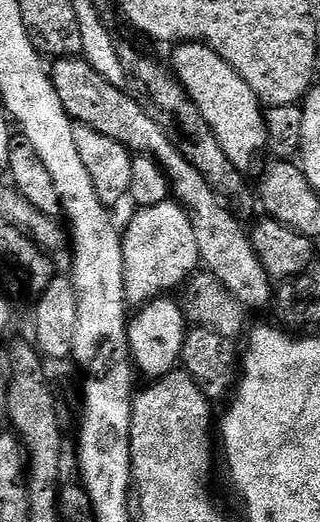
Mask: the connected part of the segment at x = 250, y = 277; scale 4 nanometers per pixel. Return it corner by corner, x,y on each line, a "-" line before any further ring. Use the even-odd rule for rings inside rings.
82,57
56,59
49,73
62,106
72,121
93,127
111,140
119,141
130,152
147,155
162,166
174,201
186,206
191,216
191,223
197,232
199,256
206,273
221,280
221,284
225,284
225,288
229,288
229,292
233,292
233,296
237,296
239,303
246,306
248,311
263,310
266,306
268,309
273,302
273,280
265,272
257,252
253,252
250,233
245,226
243,230
238,222
240,219
224,205
205,176
201,176
201,172
197,172
197,168
193,168
193,164
181,156
161,124
157,124
157,120
153,120
153,116
149,116
149,112
145,112
145,108
141,108
138,100
131,97
122,85
114,86
112,79
103,78

